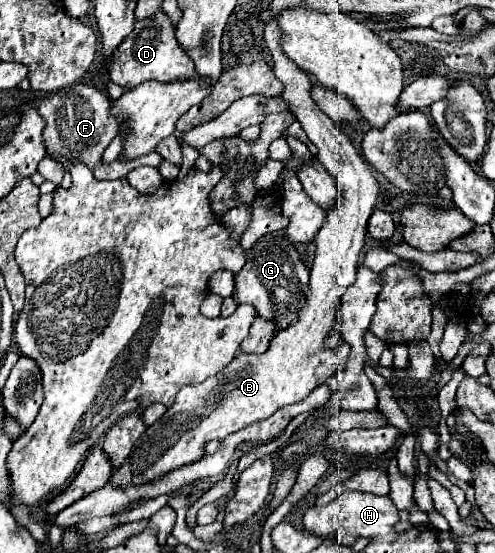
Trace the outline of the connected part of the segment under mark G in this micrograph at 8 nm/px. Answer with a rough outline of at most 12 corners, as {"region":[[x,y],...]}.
{"region":[[285,231],[259,237],[235,273],[239,303],[277,331],[305,305],[309,267]]}

